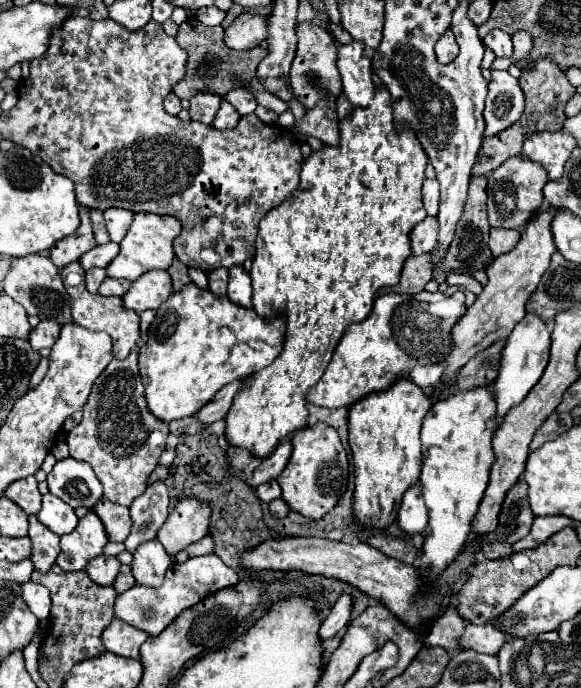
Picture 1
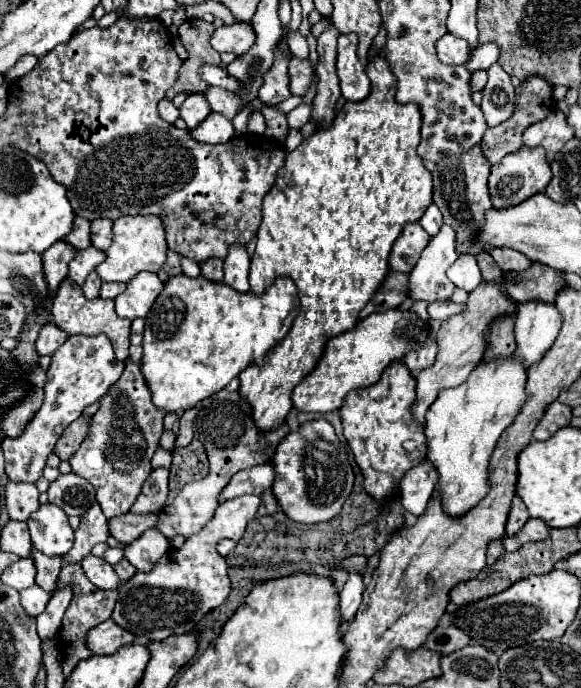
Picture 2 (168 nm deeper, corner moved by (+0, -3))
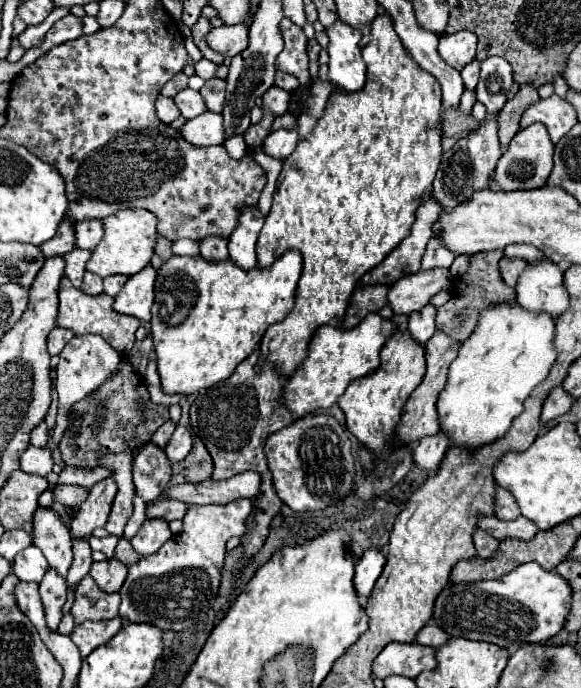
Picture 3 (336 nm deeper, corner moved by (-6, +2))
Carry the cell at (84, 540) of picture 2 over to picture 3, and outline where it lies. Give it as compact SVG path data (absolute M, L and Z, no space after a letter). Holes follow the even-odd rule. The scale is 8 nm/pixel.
M104 479L104 481L96 483L90 489L86 503L82 503L74 521L70 523L72 537L84 539L84 537L92 535L94 529L104 527L108 513L110 513L110 507L112 507L114 495L116 495L116 487L114 487L112 479Z

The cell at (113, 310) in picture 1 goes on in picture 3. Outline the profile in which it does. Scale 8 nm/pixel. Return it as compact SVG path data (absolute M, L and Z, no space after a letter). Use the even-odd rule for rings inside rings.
M70 279L60 281L60 313L58 313L58 325L64 329L72 329L74 333L98 333L102 335L118 353L128 353L134 345L134 333L140 325L138 319L130 315L122 315L112 309L114 299L106 293L100 295L86 295L82 289L76 289Z

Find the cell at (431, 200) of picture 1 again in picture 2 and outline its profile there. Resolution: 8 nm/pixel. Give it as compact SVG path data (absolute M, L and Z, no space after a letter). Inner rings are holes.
M432 204L424 216L420 218L420 226L430 234L430 238L434 238L438 232L440 232L440 226L442 226L442 214L438 212L438 206Z

